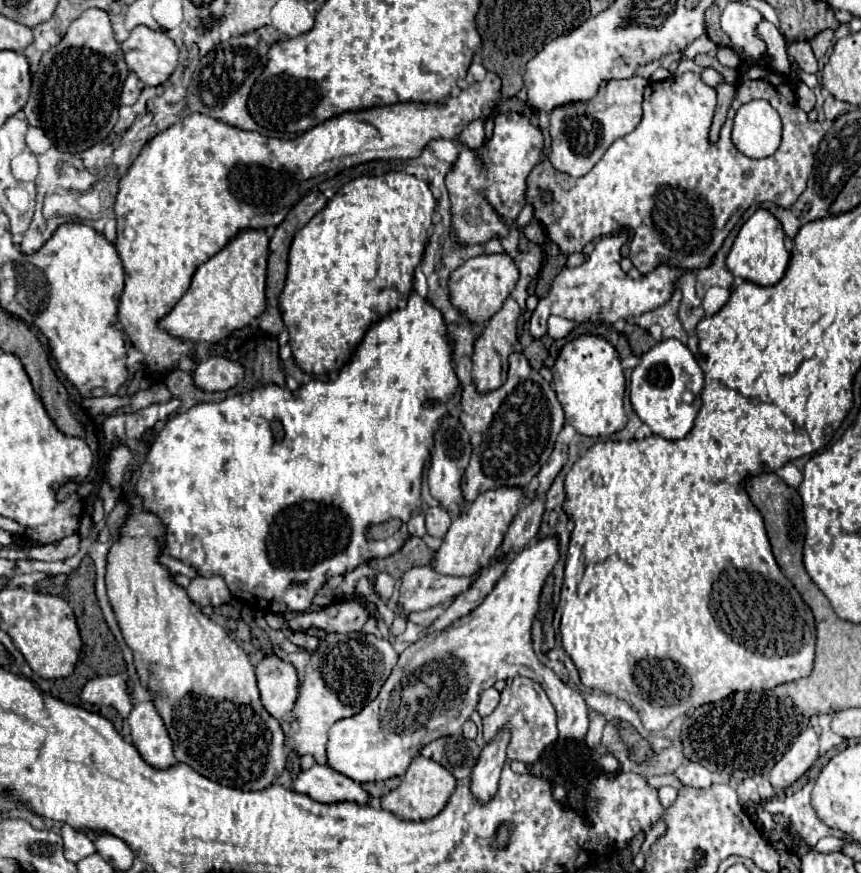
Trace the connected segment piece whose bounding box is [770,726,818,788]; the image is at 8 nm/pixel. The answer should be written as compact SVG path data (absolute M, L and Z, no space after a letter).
M806 728L792 748L782 756L782 760L772 768L770 782L774 788L786 788L796 782L814 762L818 760L818 736L810 728Z

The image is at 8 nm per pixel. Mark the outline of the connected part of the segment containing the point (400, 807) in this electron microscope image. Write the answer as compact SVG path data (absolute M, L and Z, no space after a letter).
M418 756L412 760L410 768L402 776L400 786L396 790L388 792L386 796L382 796L382 808L396 814L402 820L414 820L414 822L430 820L446 806L454 788L456 788L456 778L444 766L440 766L434 760L428 760L424 756Z

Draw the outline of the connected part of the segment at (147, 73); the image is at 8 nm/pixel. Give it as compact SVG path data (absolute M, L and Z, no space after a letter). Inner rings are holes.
M136 26L122 44L128 68L146 86L164 84L178 64L178 48L164 30Z

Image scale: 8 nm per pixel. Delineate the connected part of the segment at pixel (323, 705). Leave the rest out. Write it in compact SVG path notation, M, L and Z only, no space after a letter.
M362 632L328 634L306 666L300 696L292 710L294 721L286 730L290 746L300 756L310 754L318 764L326 764L326 734L330 726L342 718L358 714L366 704L370 704L378 696L378 690L396 662L398 652L386 638Z

